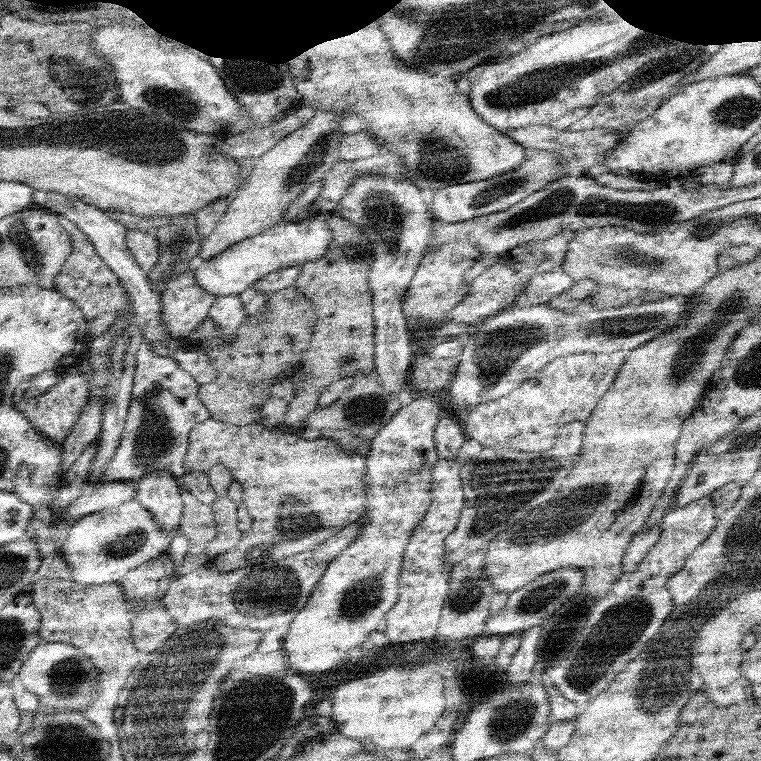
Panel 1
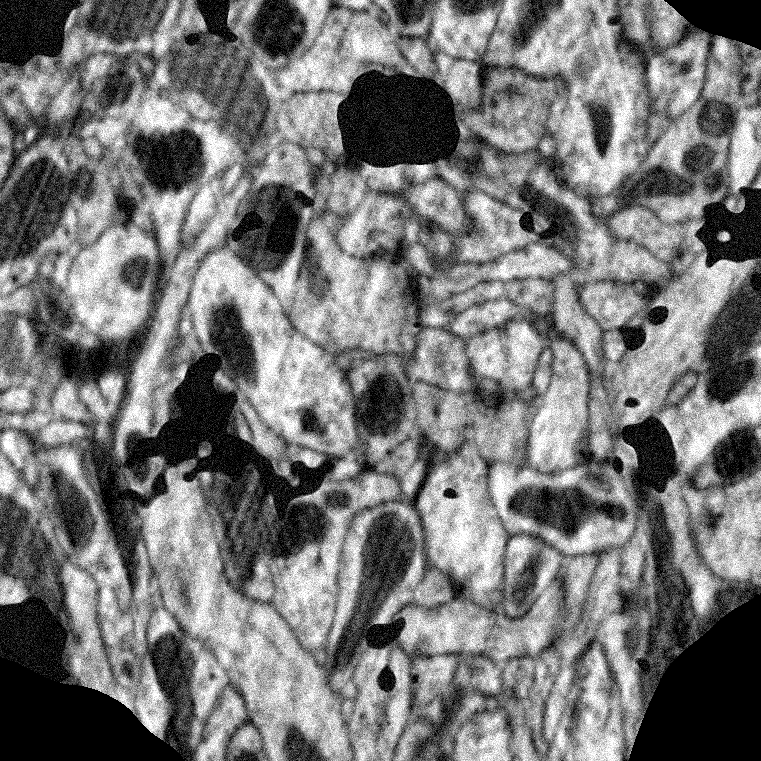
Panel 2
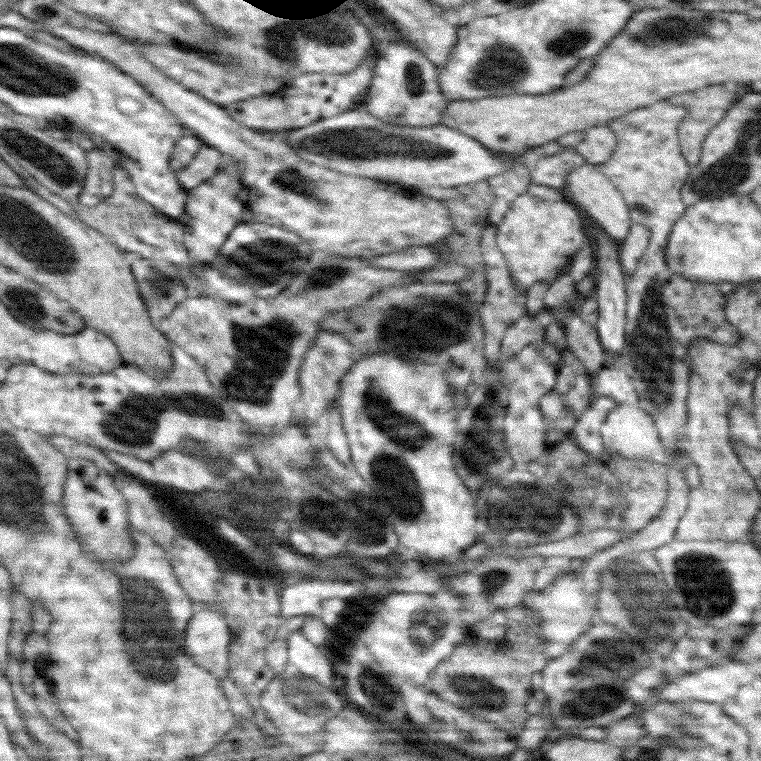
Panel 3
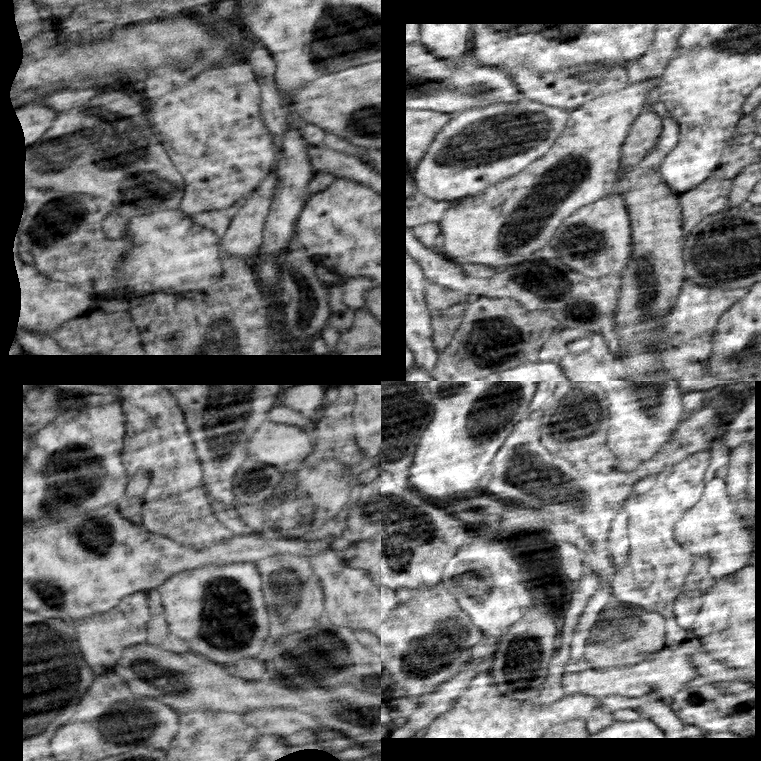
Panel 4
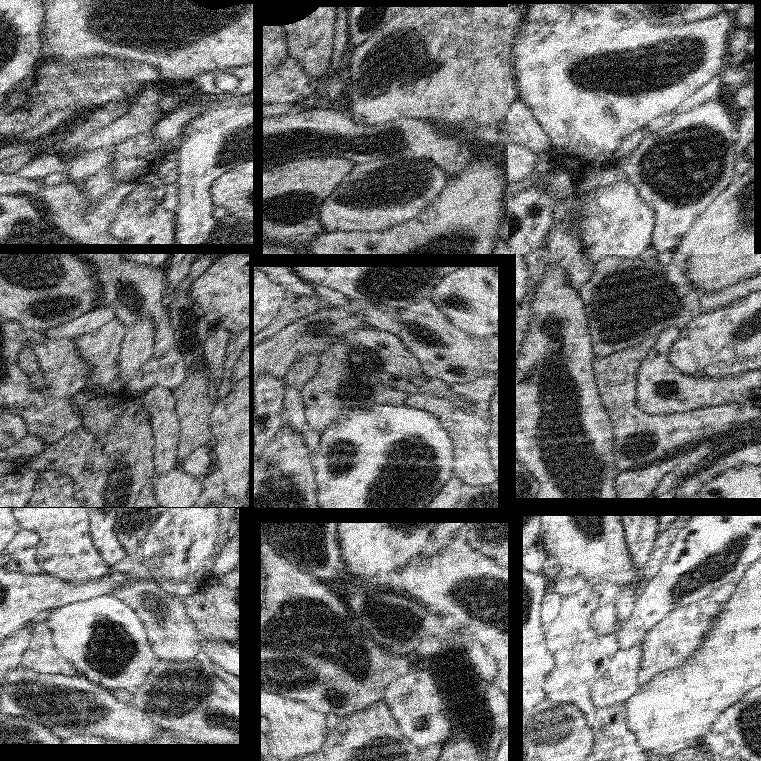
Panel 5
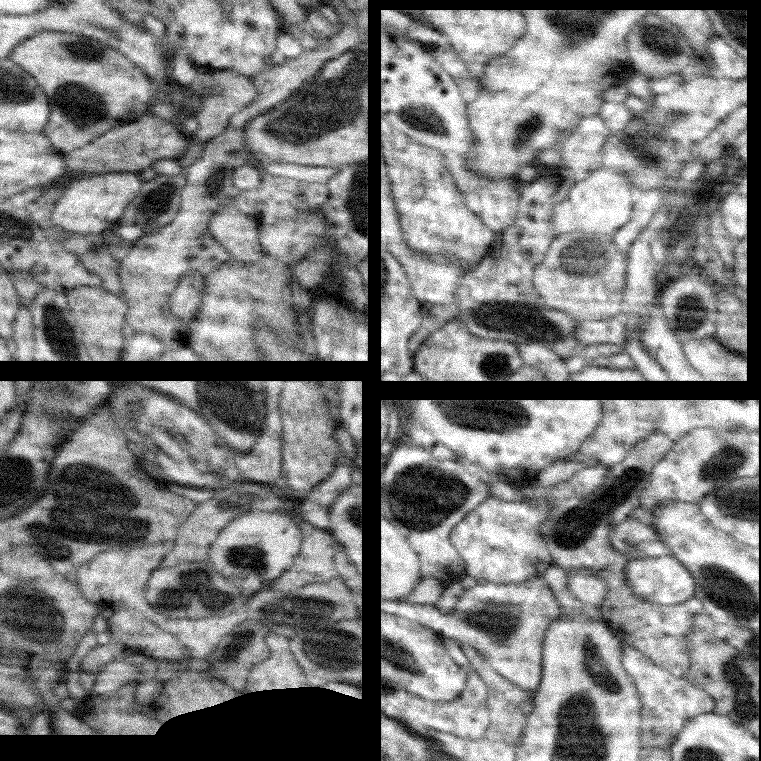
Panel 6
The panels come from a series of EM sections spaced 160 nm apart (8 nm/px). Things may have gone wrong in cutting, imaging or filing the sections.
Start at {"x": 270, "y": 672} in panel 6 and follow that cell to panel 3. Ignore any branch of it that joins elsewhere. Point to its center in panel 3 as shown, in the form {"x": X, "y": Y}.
{"x": 757, "y": 708}

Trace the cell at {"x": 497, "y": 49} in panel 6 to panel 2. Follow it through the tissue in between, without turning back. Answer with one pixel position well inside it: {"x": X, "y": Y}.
{"x": 18, "y": 448}

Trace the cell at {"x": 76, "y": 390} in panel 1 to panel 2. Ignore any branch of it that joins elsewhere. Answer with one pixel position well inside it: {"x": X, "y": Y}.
{"x": 513, "y": 121}

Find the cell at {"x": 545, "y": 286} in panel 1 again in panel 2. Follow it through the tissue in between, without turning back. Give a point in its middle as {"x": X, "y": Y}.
{"x": 433, "y": 588}

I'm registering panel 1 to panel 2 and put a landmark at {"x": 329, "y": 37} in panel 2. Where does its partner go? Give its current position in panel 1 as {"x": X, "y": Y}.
{"x": 71, "y": 629}

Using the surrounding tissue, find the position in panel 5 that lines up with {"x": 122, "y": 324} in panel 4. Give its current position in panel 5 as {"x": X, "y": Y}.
{"x": 38, "y": 432}

